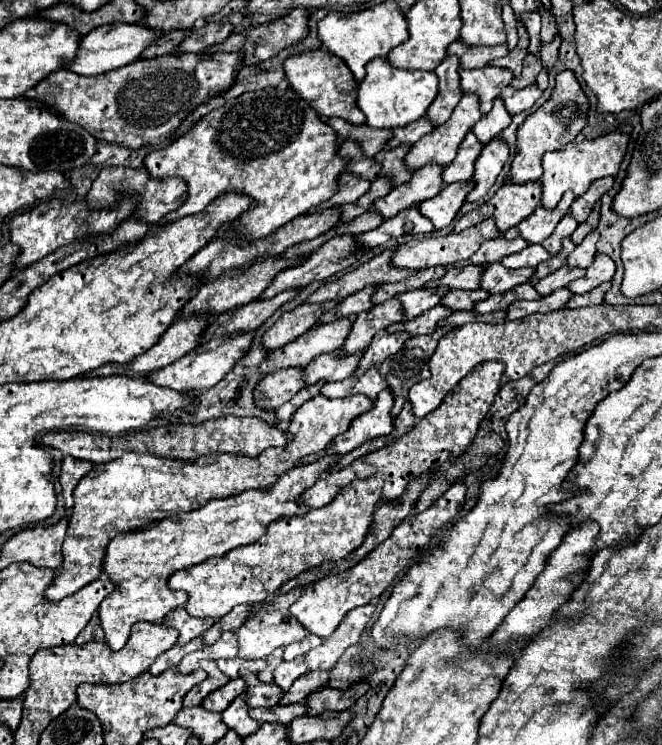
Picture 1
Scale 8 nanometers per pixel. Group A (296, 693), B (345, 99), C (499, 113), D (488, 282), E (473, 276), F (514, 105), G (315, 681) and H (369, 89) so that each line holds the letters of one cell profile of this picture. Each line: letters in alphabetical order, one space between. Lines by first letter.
A G
B
C
D
E
F
H

